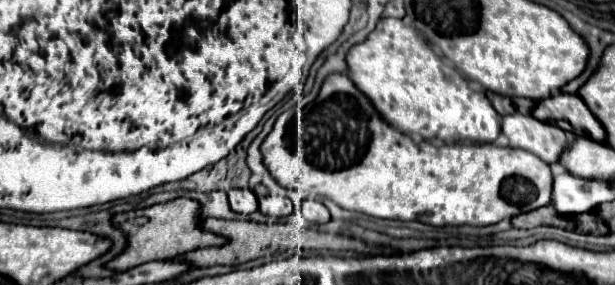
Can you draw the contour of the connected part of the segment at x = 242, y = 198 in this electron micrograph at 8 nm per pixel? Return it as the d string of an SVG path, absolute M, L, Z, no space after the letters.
M251 188L229 190L229 202L231 202L231 208L235 212L241 212L241 214L251 214L251 212L255 212L259 208L257 196L253 194Z

